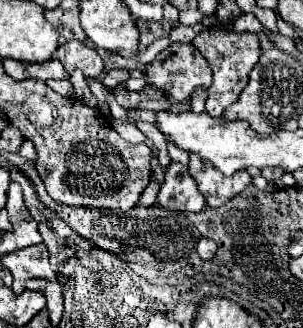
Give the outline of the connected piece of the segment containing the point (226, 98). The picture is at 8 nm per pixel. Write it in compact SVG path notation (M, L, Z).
M211 28L211 30L205 30L199 36L195 36L193 46L205 56L205 60L209 62L209 66L213 70L213 84L209 86L209 98L207 98L205 110L211 116L221 116L225 112L225 108L231 106L241 96L241 92L249 80L249 72L253 70L253 66L259 60L259 54L261 54L259 36L251 34L251 32L229 32L223 28Z

